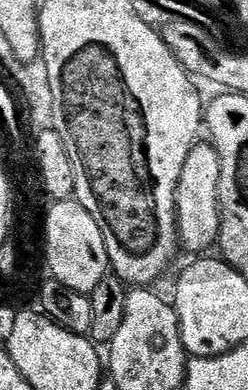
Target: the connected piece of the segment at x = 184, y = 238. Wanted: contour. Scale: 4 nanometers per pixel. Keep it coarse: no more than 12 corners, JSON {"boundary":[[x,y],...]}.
{"boundary":[[192,147],[176,189],[180,245],[200,256],[220,240],[222,164]]}

